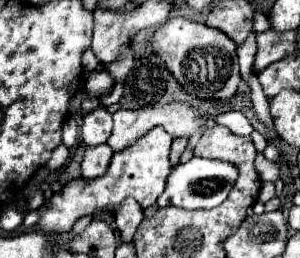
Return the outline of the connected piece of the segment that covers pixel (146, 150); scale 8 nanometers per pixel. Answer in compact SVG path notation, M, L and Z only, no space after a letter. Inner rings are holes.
M154 128L150 130L146 136L142 136L134 146L126 148L124 152L116 152L108 172L102 178L96 180L72 180L68 182L62 192L54 194L50 198L48 208L42 212L42 218L38 222L38 226L46 232L60 232L66 234L72 230L72 224L86 214L92 214L98 208L110 208L120 204L126 196L132 196L138 200L138 204L142 208L148 208L152 204L156 204L158 196L164 190L166 184L166 176L172 170L172 164L168 160L170 154L170 144L172 144L172 136L164 130L164 128Z

